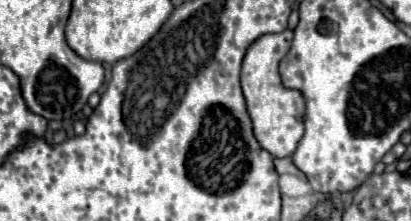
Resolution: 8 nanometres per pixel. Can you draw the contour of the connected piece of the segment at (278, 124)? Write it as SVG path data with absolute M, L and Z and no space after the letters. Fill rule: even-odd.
M292 30L280 34L266 34L258 38L246 52L242 62L242 92L246 98L248 114L258 144L274 158L288 158L294 154L300 138L304 136L304 98L296 90L282 86L278 64L288 54L292 42Z

